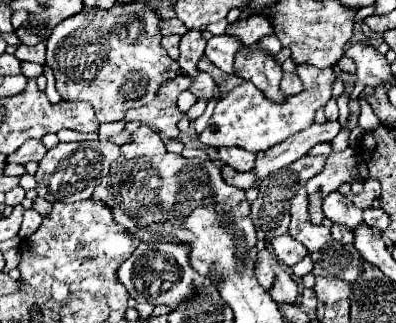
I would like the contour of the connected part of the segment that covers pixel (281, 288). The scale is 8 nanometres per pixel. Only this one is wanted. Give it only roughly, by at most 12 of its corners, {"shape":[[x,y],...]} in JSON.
{"shape":[[267,249],[255,277],[277,303],[293,303],[297,283]]}

